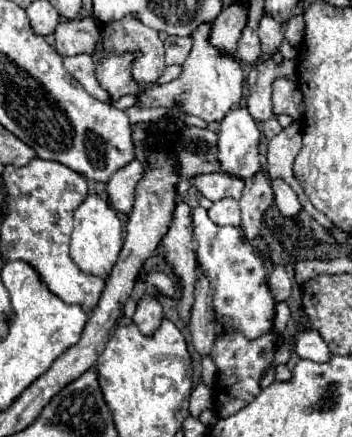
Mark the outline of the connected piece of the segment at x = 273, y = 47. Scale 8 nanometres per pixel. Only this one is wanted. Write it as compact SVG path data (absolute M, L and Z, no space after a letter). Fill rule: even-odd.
M271 16L261 18L261 22L259 22L259 40L261 40L263 54L275 54L279 50L279 44L283 40L281 26Z

